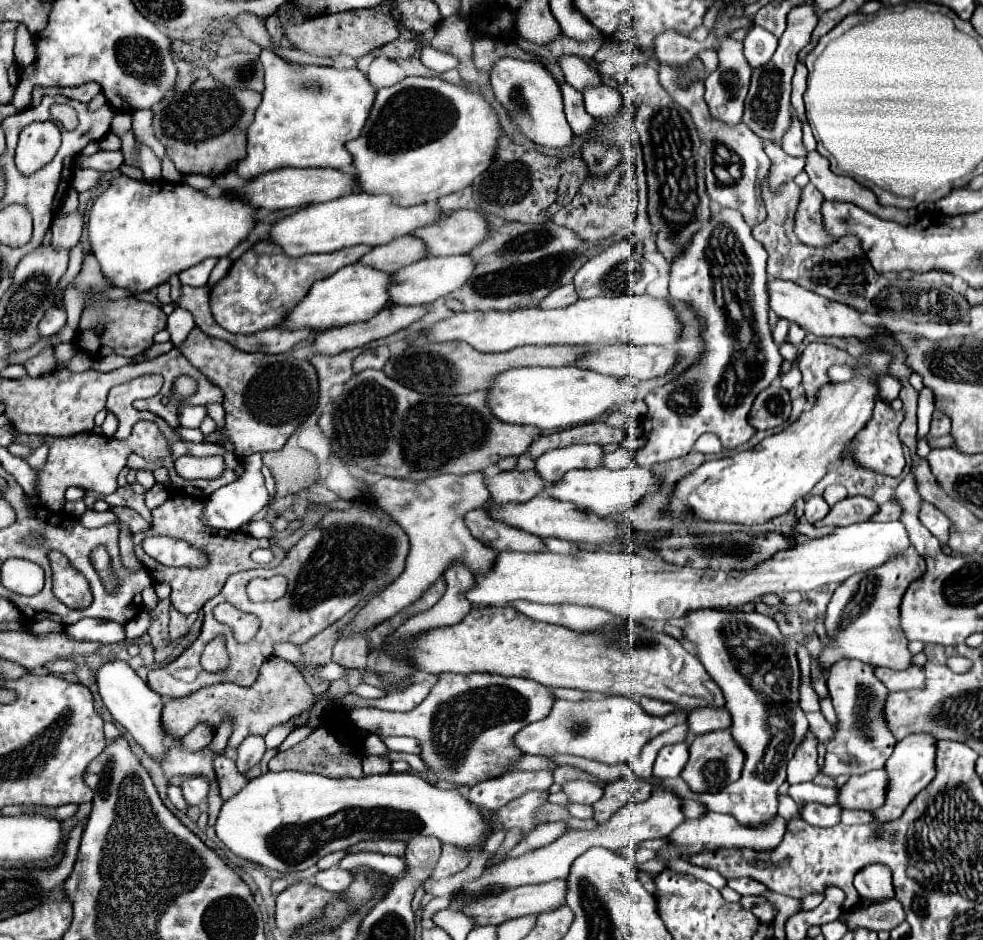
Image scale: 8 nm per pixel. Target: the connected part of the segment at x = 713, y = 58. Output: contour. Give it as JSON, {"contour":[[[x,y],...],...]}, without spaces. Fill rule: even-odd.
{"contour":[[[704,49],[704,51],[700,51],[698,55],[700,55],[700,59],[704,61],[704,65],[706,65],[706,69],[708,69],[710,73],[718,69],[718,55],[716,55],[716,51],[712,51],[712,49]]]}

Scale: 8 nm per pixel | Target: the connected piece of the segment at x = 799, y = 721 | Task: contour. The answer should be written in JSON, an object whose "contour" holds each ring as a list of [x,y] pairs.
{"contour":[[[704,609],[704,611],[694,611],[688,613],[690,625],[686,627],[686,639],[690,639],[698,647],[700,661],[712,681],[722,689],[726,707],[732,715],[732,737],[736,743],[742,747],[746,753],[746,765],[742,771],[742,777],[736,783],[730,783],[724,791],[720,793],[694,793],[688,789],[688,785],[678,777],[678,779],[662,779],[666,785],[678,789],[678,793],[686,799],[694,799],[698,803],[704,803],[710,811],[716,813],[728,813],[736,817],[740,823],[746,825],[760,825],[776,815],[776,795],[778,787],[786,781],[786,761],[792,759],[796,745],[804,739],[808,731],[808,719],[798,707],[798,661],[796,661],[796,647],[780,633],[778,625],[774,619],[768,615],[756,613],[756,611],[740,611],[740,609]]]}

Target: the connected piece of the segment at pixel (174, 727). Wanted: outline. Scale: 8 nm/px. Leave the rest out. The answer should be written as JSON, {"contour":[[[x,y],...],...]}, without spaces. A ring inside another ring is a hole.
{"contour":[[[270,657],[262,669],[260,677],[254,683],[254,687],[240,687],[234,683],[222,683],[204,687],[202,691],[196,691],[190,697],[184,699],[172,699],[164,705],[162,711],[162,723],[164,731],[172,739],[180,739],[182,735],[190,733],[192,727],[198,723],[206,723],[208,727],[218,727],[222,721],[232,723],[232,735],[228,739],[228,747],[236,749],[248,735],[266,735],[272,727],[286,723],[296,713],[306,711],[316,701],[316,695],[304,681],[302,673],[288,661],[280,657]]]}

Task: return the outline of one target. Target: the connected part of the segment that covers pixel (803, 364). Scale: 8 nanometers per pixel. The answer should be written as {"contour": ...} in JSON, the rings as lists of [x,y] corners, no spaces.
{"contour":[[[814,341],[808,343],[806,349],[800,353],[800,371],[802,371],[802,387],[806,391],[806,399],[810,403],[816,403],[816,395],[820,387],[830,383],[828,369],[832,365],[848,365],[848,367],[858,367],[860,363],[848,355],[846,351],[824,343],[824,341]]]}

